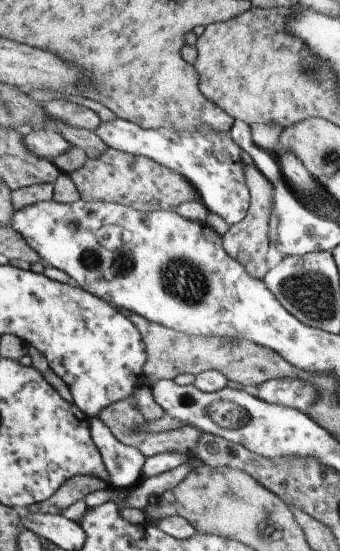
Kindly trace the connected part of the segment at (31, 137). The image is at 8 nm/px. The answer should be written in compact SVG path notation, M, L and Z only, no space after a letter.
M45 128L26 130L23 133L23 145L37 157L52 160L57 157L61 151L65 153L69 147L67 141L63 141L61 135L55 135L53 131Z

